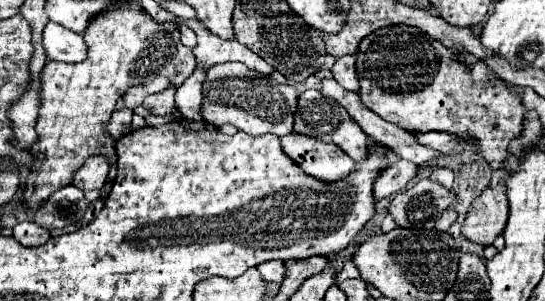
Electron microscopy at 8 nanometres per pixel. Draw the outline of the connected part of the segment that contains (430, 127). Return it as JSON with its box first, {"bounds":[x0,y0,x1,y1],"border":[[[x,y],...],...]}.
{"bounds":[356,25,526,169],"border":[[[390,25],[372,31],[366,39],[362,39],[358,47],[356,71],[360,81],[358,95],[364,107],[378,113],[384,121],[412,133],[446,131],[456,137],[474,137],[478,141],[478,153],[494,169],[500,169],[510,141],[516,139],[522,131],[526,111],[522,107],[518,89],[506,87],[502,79],[494,77],[484,63],[476,63],[472,71],[462,67],[450,49],[446,49],[440,41],[432,39],[416,27]]]}

